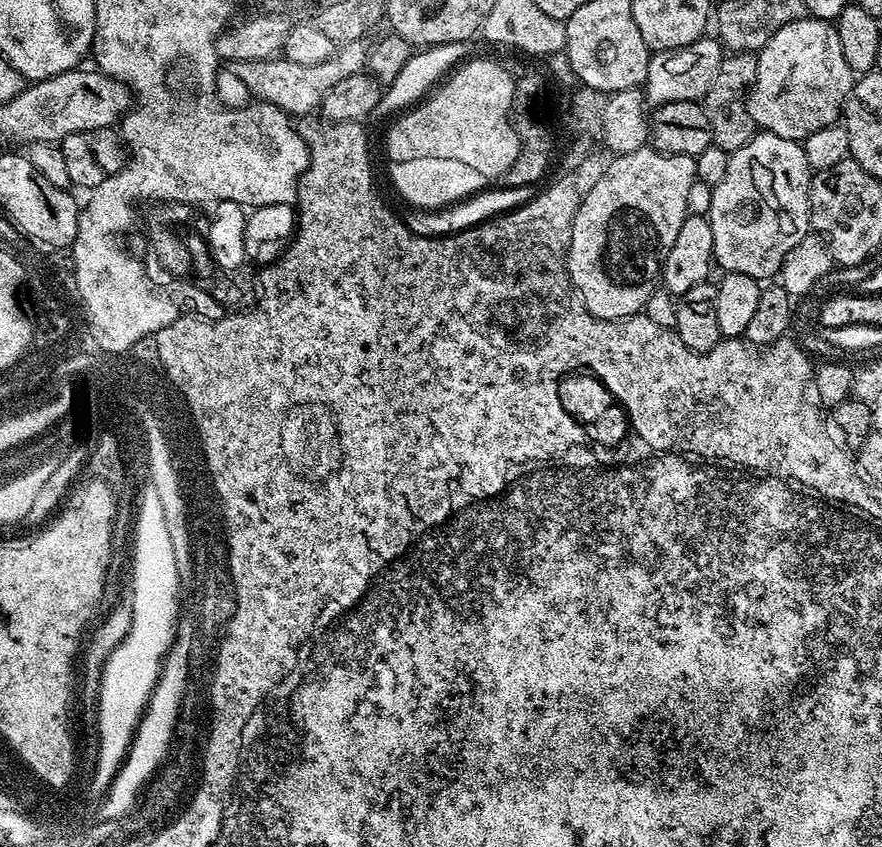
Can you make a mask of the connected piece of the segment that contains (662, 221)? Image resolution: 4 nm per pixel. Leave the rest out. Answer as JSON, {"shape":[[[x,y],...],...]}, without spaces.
{"shape":[[[645,146],[638,150],[630,150],[630,154],[613,155],[611,159],[608,169],[593,182],[592,189],[583,193],[578,210],[574,214],[567,266],[572,279],[572,287],[575,288],[577,296],[580,297],[591,316],[596,316],[599,320],[625,320],[628,316],[643,313],[650,294],[657,291],[666,254],[670,254],[670,246],[674,246],[674,238],[678,238],[678,230],[682,230],[682,222],[690,215],[688,199],[692,196],[692,184],[697,183],[696,158],[694,156],[683,156],[682,154],[668,156],[665,152],[657,152],[655,148]]]}

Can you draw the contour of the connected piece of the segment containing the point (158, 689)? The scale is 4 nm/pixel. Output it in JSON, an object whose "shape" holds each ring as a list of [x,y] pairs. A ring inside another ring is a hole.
{"shape":[[[173,646],[168,648],[162,658],[159,678],[154,685],[146,709],[137,723],[127,754],[106,793],[107,800],[104,801],[100,811],[109,821],[120,818],[126,810],[130,810],[130,806],[134,804],[132,800],[140,796],[138,786],[140,786],[142,778],[146,778],[148,772],[154,766],[154,760],[156,760],[154,754],[160,748],[164,748],[164,744],[168,740],[172,720],[174,720],[174,714],[176,714],[176,706],[178,706],[178,698],[180,698],[180,692],[182,692],[182,686],[184,686],[184,676],[191,671],[186,667],[186,658],[194,658],[194,650],[176,650]]]}

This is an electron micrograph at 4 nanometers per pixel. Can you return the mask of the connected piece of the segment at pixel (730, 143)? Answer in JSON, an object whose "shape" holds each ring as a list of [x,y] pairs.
{"shape":[[[733,52],[725,55],[718,66],[718,74],[714,74],[714,82],[710,82],[710,90],[702,101],[706,110],[706,118],[710,122],[712,143],[729,154],[738,151],[751,142],[758,129],[748,109],[748,93],[756,82],[758,74],[758,55],[755,52]]]}

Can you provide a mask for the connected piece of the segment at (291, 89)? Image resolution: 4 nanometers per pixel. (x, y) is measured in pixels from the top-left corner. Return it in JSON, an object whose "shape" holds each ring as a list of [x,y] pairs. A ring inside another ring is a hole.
{"shape":[[[367,39],[355,40],[337,49],[335,55],[326,62],[318,62],[318,66],[302,66],[302,62],[294,62],[287,58],[271,60],[234,60],[230,68],[238,79],[244,83],[248,92],[253,92],[257,101],[273,104],[287,112],[293,118],[308,116],[323,105],[326,94],[330,94],[342,78],[350,78],[350,74],[365,71],[368,66],[370,44]]]}

